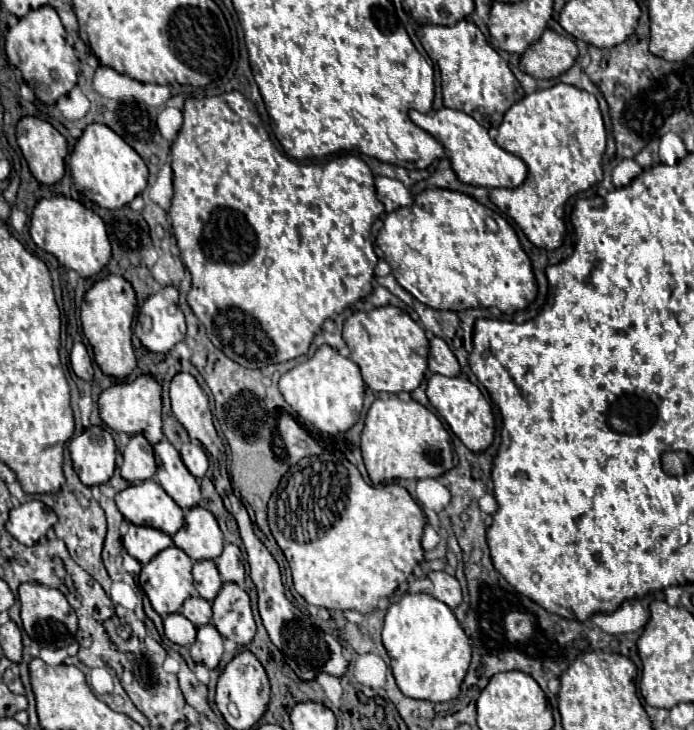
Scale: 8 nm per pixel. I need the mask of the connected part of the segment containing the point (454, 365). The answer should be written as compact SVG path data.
M439 337L429 339L429 371L441 373L441 375L447 375L447 377L455 377L455 375L461 373L453 351Z

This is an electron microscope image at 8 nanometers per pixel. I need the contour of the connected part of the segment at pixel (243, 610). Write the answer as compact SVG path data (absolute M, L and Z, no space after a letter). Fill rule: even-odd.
M225 583L215 597L211 625L223 639L231 639L237 645L249 645L255 635L255 619L249 605L249 595L235 583Z

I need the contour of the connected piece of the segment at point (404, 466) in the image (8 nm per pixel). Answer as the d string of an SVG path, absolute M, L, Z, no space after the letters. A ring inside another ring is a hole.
M399 397L375 399L367 411L365 427L361 433L361 453L373 485L391 481L391 479L423 479L423 477L439 477L453 467L453 449L449 443L449 433L443 423L421 403L417 401L401 401Z

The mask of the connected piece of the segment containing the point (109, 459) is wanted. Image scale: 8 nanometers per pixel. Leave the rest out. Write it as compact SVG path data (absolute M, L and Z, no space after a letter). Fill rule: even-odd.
M89 427L69 443L73 469L87 487L107 483L115 471L117 447L109 431Z

